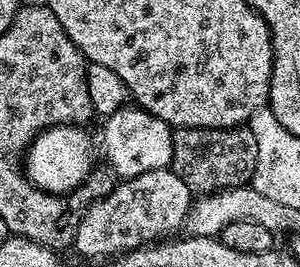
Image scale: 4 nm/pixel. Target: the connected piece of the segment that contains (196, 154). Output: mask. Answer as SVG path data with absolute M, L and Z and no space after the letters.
M246 124L232 128L175 129L170 166L198 196L245 186L256 172L256 136L252 136Z

